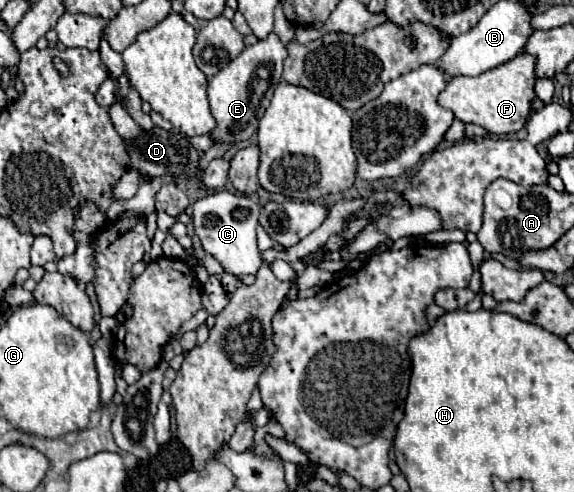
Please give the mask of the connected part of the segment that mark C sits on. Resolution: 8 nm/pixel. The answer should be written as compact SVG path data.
M217 191L203 199L197 199L193 205L193 227L195 235L201 239L205 253L213 255L221 267L231 275L255 275L261 267L261 255L257 249L257 217L259 203L243 193Z

